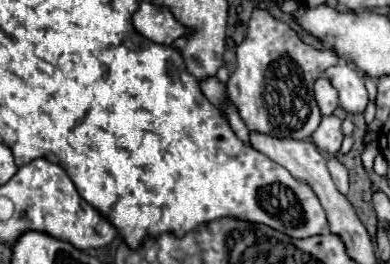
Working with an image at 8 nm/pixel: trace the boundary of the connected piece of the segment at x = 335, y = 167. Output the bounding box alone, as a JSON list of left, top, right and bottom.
[327,157,349,195]

